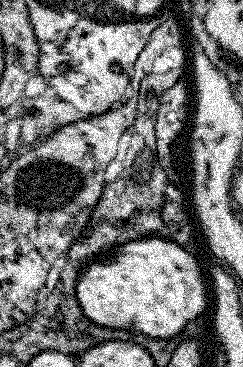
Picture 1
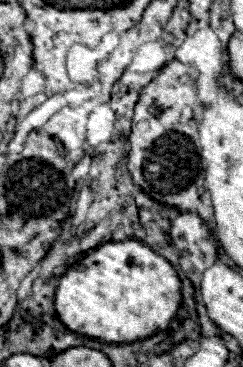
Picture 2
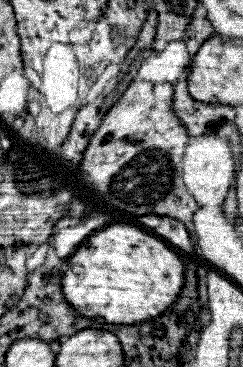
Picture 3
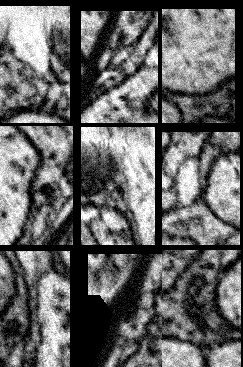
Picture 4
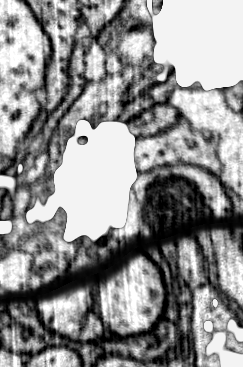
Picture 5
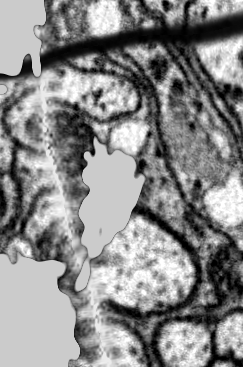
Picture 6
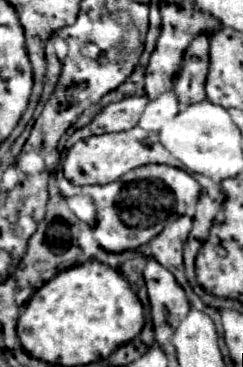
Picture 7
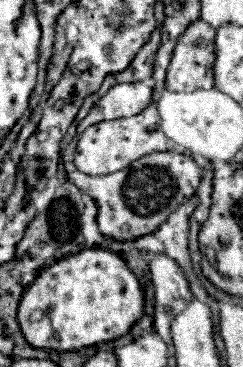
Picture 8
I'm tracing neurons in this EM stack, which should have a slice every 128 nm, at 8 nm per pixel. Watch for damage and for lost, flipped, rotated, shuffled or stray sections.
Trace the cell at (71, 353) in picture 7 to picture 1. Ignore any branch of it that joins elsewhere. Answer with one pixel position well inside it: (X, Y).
(154, 288)

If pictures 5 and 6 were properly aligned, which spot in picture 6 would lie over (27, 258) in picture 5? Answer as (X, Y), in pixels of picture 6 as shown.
(213, 193)

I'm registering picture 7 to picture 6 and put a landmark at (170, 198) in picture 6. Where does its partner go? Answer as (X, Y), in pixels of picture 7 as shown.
(47, 252)

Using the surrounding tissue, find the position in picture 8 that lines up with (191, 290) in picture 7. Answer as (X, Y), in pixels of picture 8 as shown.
(199, 275)

